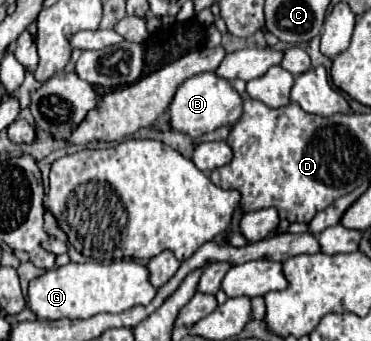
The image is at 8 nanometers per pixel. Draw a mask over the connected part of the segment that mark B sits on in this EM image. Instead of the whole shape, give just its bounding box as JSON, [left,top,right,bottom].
[168,72,244,138]

